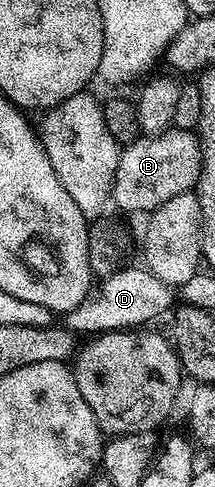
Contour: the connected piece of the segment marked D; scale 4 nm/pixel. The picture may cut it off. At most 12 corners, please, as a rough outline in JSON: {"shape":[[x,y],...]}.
{"shape":[[130,265],[66,314],[70,332],[137,329],[172,308],[174,290]]}

